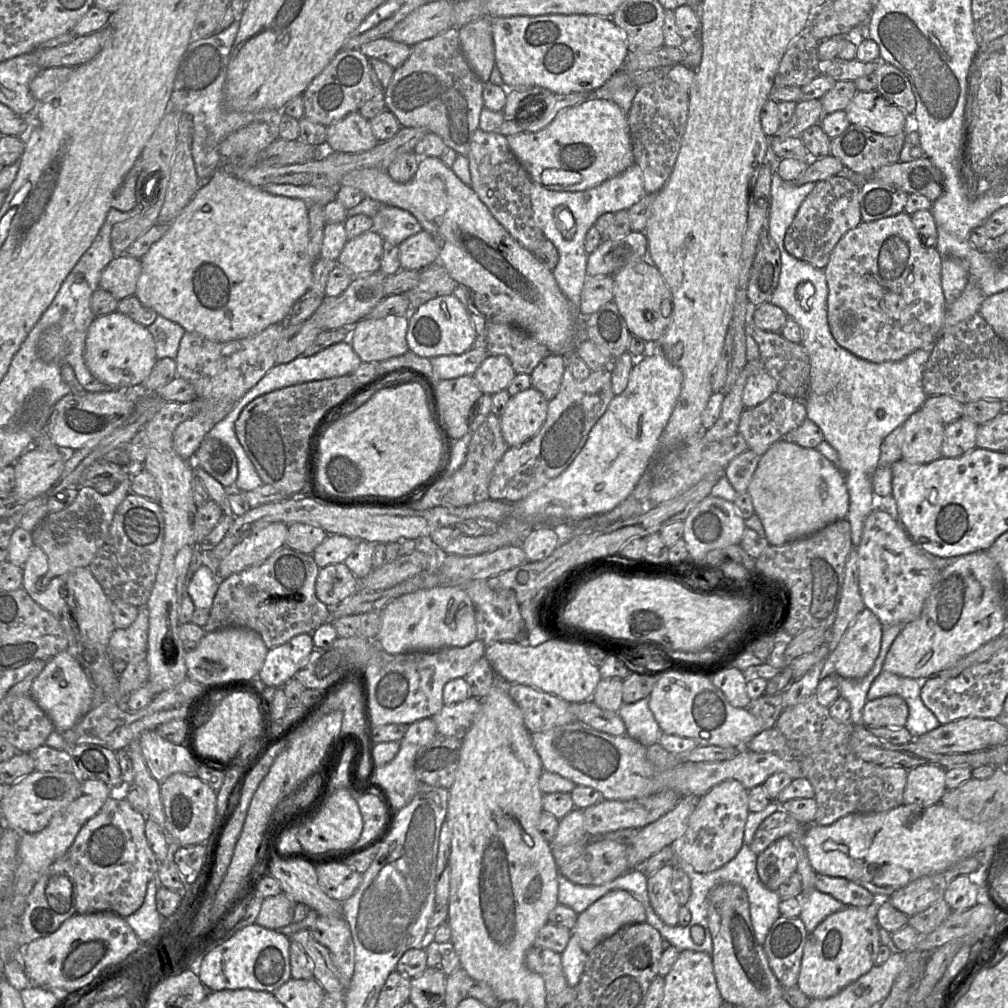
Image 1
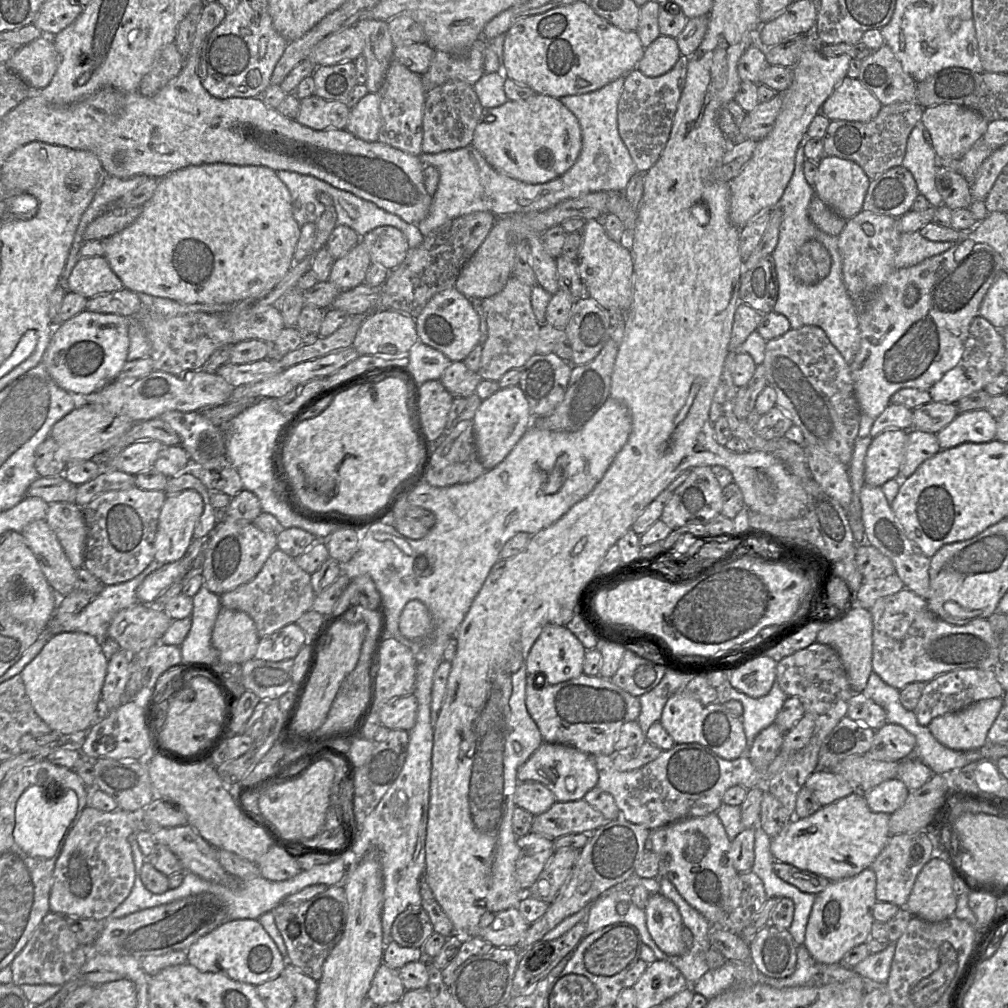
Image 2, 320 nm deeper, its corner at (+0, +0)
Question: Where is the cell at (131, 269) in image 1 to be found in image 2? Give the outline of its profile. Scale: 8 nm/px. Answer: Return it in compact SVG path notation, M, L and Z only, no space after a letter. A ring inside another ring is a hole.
M93 256L78 260L66 281L66 288L88 299L120 290L123 284L104 256Z

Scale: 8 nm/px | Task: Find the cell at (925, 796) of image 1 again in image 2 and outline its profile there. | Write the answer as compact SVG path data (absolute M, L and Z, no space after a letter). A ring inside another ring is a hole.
M889 779L864 794L873 812L892 814L905 802L910 790L899 779Z

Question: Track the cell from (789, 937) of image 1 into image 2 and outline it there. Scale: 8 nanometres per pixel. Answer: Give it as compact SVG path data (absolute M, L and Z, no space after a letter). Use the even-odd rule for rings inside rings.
M767 925L758 932L749 947L756 968L763 975L786 978L795 972L798 945L789 930Z

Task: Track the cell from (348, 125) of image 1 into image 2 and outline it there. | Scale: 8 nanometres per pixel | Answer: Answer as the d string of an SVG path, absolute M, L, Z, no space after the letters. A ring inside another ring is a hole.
M313 94L300 100L296 121L315 130L345 129L349 114L350 107L344 102L326 100Z

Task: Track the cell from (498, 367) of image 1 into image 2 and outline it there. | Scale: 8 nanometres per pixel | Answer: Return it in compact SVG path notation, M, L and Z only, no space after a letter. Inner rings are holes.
M454 361L440 378L441 383L453 398L467 398L474 394L482 380L478 372L471 371L463 361Z

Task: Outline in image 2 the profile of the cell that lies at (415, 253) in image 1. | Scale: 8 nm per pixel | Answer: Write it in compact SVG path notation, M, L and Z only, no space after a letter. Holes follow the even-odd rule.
M392 226L376 227L360 237L360 243L368 251L371 262L388 271L404 261L410 248L403 233Z

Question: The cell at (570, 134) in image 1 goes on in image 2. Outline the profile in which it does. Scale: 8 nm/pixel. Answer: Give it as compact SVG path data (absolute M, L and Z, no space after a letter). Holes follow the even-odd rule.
M535 93L526 99L483 108L471 146L498 173L524 183L542 184L559 177L575 163L582 135L578 119L559 98Z

